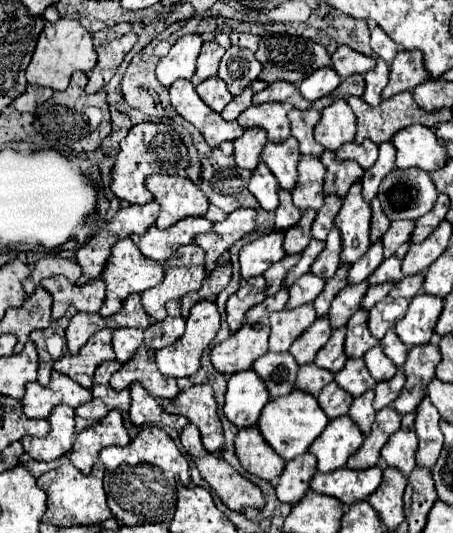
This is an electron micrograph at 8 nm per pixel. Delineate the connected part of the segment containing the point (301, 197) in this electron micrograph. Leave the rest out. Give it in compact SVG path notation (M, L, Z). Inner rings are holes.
M308 154L300 156L298 186L296 190L292 190L294 204L300 210L306 210L306 208L318 210L324 204L324 192L322 192L324 172L326 168L322 166L320 158L308 158Z

